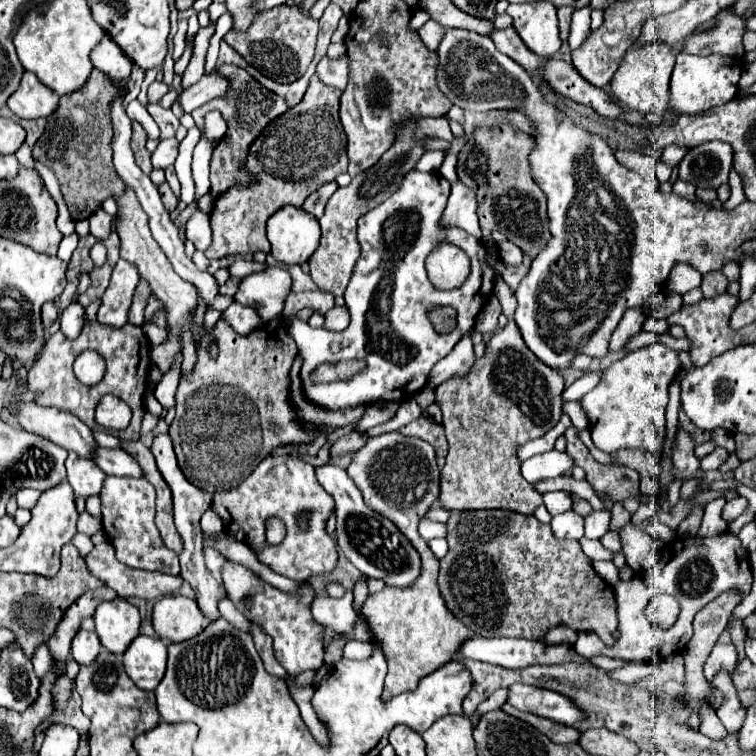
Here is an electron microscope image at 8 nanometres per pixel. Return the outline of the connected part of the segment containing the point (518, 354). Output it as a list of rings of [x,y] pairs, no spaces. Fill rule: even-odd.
[[[503,279],[495,283],[494,292],[500,305],[502,305],[502,313],[508,317],[506,327],[496,329],[496,331],[492,333],[490,341],[486,343],[486,353],[484,353],[484,357],[480,357],[480,359],[476,361],[476,367],[472,367],[472,371],[470,371],[464,379],[452,379],[452,383],[442,383],[440,387],[436,387],[436,403],[438,403],[440,409],[442,409],[442,417],[444,417],[442,425],[446,427],[446,437],[448,437],[448,443],[450,443],[450,451],[448,451],[448,455],[446,455],[446,465],[444,465],[444,469],[442,469],[440,499],[438,499],[438,501],[440,501],[442,507],[446,507],[446,509],[450,509],[450,511],[464,511],[464,509],[508,509],[508,511],[516,511],[516,513],[522,513],[522,515],[534,515],[536,507],[542,503],[542,495],[538,495],[538,493],[534,491],[534,487],[522,477],[522,473],[520,473],[520,461],[516,459],[514,449],[518,447],[518,443],[526,443],[526,441],[530,441],[530,439],[536,439],[536,437],[544,435],[550,427],[556,425],[556,421],[560,419],[560,405],[562,405],[560,393],[562,393],[562,389],[564,389],[564,381],[562,381],[562,375],[560,375],[558,371],[548,371],[548,365],[540,363],[540,361],[536,359],[536,355],[532,355],[532,351],[528,351],[528,347],[524,347],[524,339],[522,339],[522,335],[520,335],[520,329],[517,327],[516,323],[514,323],[514,319],[512,319],[512,315],[514,315],[514,311],[516,311],[517,301],[514,293],[511,292],[509,286]]]

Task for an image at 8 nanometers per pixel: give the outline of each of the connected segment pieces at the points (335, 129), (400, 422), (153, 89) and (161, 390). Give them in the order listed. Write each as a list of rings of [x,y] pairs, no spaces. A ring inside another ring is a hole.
[[[312,75],[304,99],[264,129],[264,135],[256,139],[248,159],[244,161],[248,169],[260,175],[260,183],[256,187],[234,187],[214,201],[214,211],[210,215],[214,239],[204,251],[208,259],[220,259],[232,253],[270,253],[270,243],[266,239],[266,221],[270,215],[284,205],[300,207],[312,191],[328,181],[334,181],[336,171],[340,175],[348,169],[346,133],[338,117],[340,95],[340,89],[328,87]]]
[[[410,398],[400,404],[399,410],[391,421],[370,428],[367,434],[372,438],[389,431],[398,430],[400,427],[410,423],[410,421],[421,417],[422,414],[423,411],[418,406],[416,400]]]
[[[154,81],[150,87],[148,87],[148,101],[150,103],[158,103],[166,93],[168,93],[168,85],[162,83],[162,81]]]
[[[172,367],[170,373],[166,373],[162,377],[162,381],[158,383],[158,387],[154,389],[154,397],[158,399],[158,403],[168,411],[174,407],[174,393],[176,393],[176,387],[178,387],[178,375],[180,375],[180,369]]]

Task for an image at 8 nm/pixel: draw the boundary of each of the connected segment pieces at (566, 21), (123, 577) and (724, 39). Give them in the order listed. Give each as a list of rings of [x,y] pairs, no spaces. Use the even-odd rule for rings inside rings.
[[[560,7],[558,9],[558,19],[560,19],[560,39],[566,43],[568,41],[568,31],[570,31],[570,21],[572,21],[572,7]]]
[[[104,541],[100,545],[96,545],[86,557],[86,567],[88,571],[98,577],[102,583],[106,583],[108,587],[112,587],[120,597],[140,597],[140,599],[158,599],[162,595],[170,595],[170,593],[176,593],[178,587],[182,585],[182,579],[180,577],[172,577],[172,575],[164,575],[164,573],[150,573],[150,571],[134,571],[126,565],[122,565],[116,555],[114,555],[114,547],[110,541]]]
[[[724,9],[718,13],[718,25],[712,31],[688,35],[686,51],[698,51],[698,55],[730,55],[730,57],[742,57],[742,35],[744,35],[744,19],[736,17],[730,9]]]

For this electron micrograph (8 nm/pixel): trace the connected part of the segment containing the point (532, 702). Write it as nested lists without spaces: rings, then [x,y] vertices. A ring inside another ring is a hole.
[[[512,685],[506,701],[520,711],[528,711],[564,725],[574,725],[584,719],[584,713],[568,697],[532,685]]]

